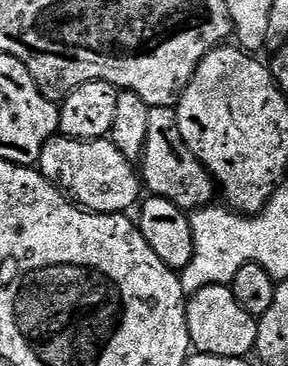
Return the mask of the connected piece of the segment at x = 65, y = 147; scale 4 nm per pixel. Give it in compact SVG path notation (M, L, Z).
M63 136L54 137L44 145L38 163L46 181L64 191L77 206L94 214L124 214L141 201L142 174L132 166L135 166L133 159L122 156L108 138L83 142Z

